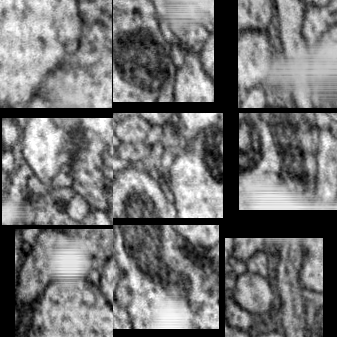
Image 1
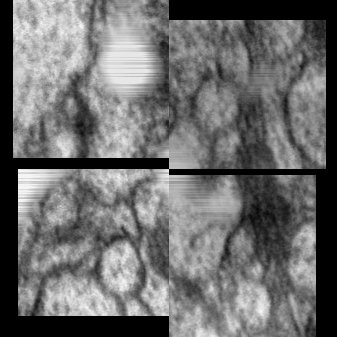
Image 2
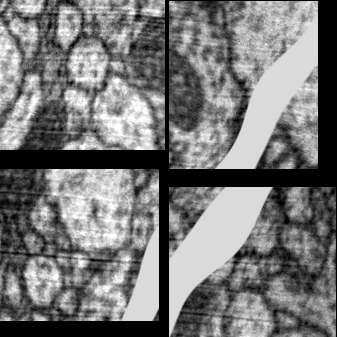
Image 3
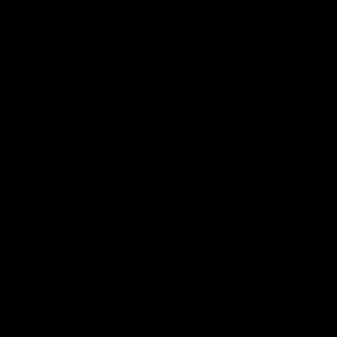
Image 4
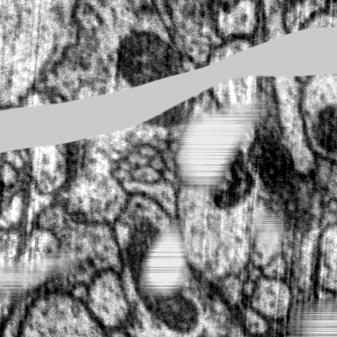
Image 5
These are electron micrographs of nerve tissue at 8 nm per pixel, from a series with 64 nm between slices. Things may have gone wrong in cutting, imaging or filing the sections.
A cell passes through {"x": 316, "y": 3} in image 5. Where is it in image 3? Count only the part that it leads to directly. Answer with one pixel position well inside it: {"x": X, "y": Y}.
{"x": 28, "y": 37}

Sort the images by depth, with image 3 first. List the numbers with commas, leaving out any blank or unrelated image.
3, 2, 5, 1

